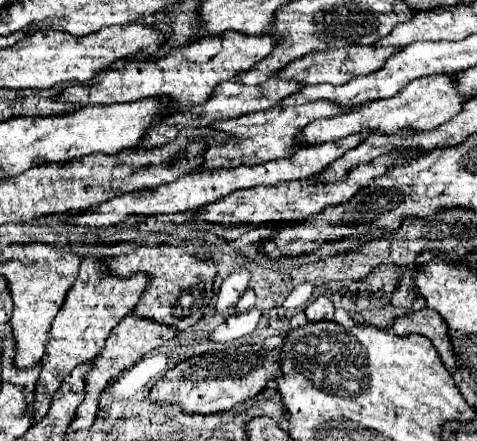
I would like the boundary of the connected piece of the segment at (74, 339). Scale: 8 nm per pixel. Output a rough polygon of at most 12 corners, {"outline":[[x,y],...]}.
{"outline":[[82,258],[54,318],[36,420],[64,376],[102,352],[134,310],[146,274]]}

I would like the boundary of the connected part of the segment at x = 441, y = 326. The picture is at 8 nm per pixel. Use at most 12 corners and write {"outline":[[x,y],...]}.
{"outline":[[430,308],[394,320],[392,332],[430,338],[444,366],[456,370],[448,328]]}

